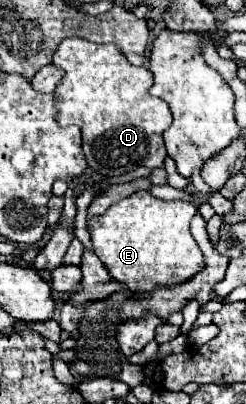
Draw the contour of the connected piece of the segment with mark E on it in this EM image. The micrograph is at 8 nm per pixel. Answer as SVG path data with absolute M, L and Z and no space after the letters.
M137 191L119 203L113 203L103 215L91 217L87 221L87 229L91 233L95 255L103 261L115 281L125 283L131 291L153 291L155 287L171 287L189 281L205 267L203 253L189 233L189 223L195 213L197 209L187 201L161 201L155 199L149 191Z

